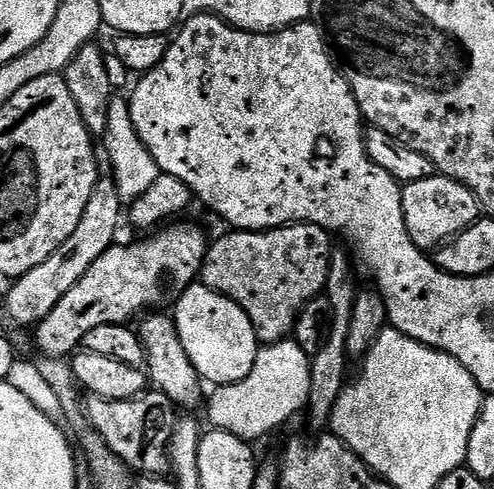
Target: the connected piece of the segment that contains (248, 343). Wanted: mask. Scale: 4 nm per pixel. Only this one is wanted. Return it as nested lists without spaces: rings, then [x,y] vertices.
[[[201,282],[190,284],[179,296],[172,315],[180,334],[180,342],[199,376],[205,383],[215,387],[243,381],[251,373],[260,347],[258,333],[251,319],[236,302],[212,291]]]

